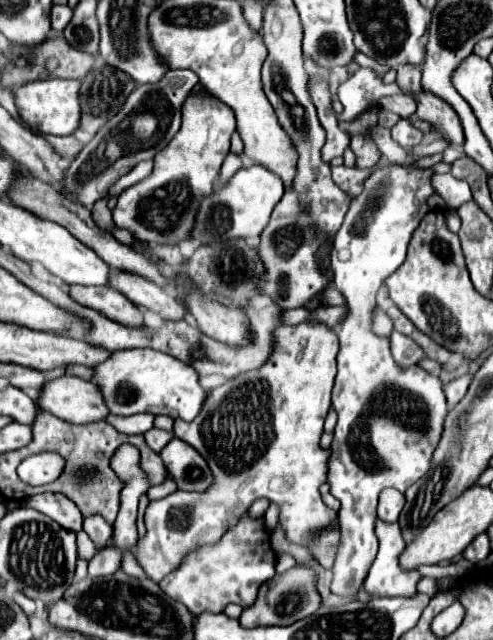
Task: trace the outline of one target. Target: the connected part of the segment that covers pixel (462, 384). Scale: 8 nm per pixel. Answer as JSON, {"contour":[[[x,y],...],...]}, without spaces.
{"contour":[[[461,376],[461,378],[451,380],[451,382],[445,386],[445,396],[447,396],[447,404],[449,404],[449,406],[455,406],[455,404],[461,402],[461,398],[463,398],[465,392],[467,392],[469,382],[471,382],[469,376]]]}

